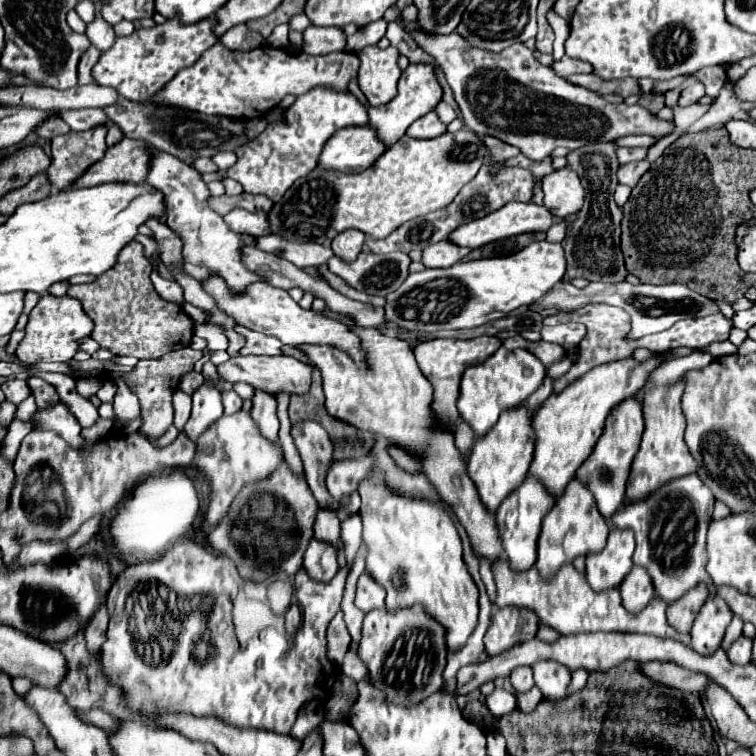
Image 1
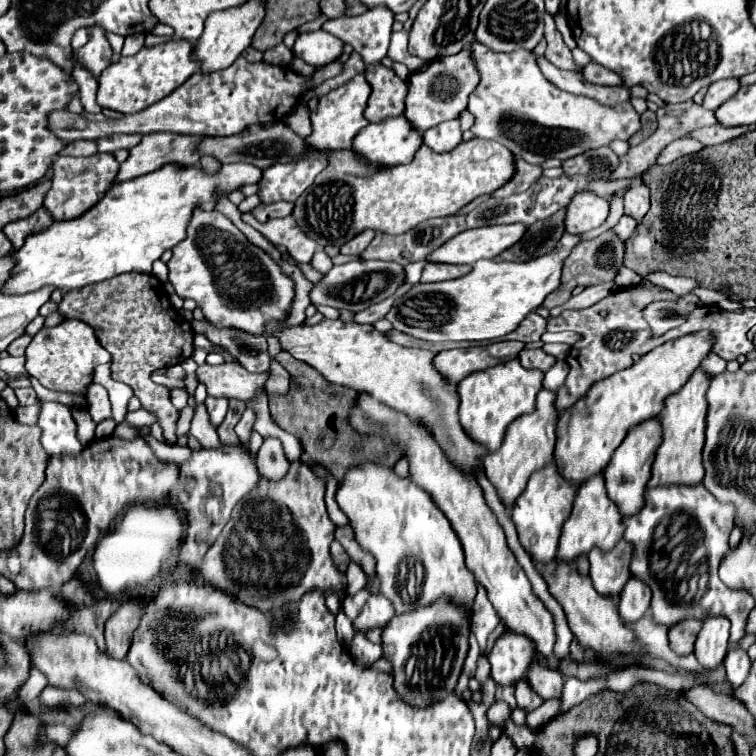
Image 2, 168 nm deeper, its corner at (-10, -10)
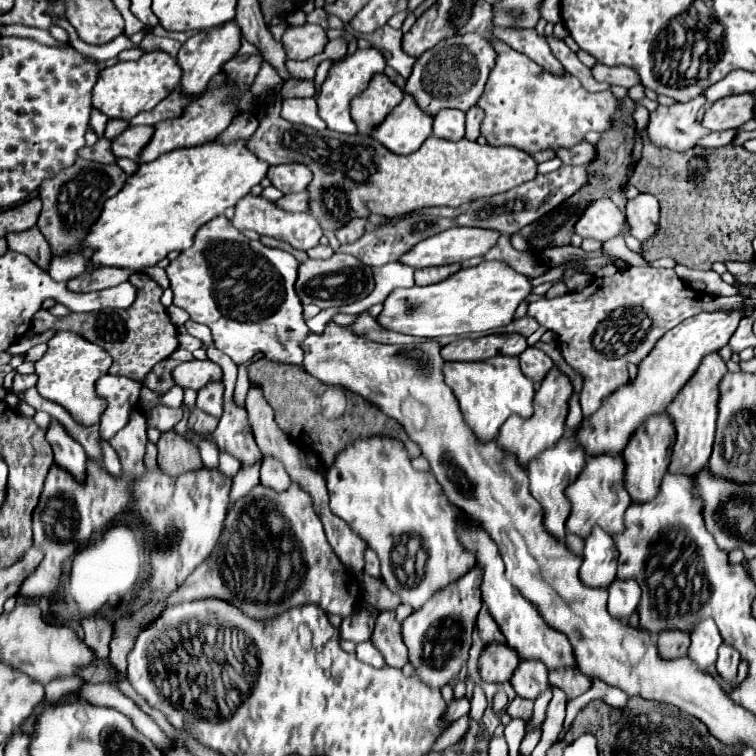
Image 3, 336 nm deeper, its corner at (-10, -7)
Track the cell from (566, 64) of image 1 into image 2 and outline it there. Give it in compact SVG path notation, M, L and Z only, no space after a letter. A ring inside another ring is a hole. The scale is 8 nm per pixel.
M588 63L582 73L590 83L596 83L596 85L622 85L620 75L616 75L614 71L608 71L606 67L600 67L598 63Z

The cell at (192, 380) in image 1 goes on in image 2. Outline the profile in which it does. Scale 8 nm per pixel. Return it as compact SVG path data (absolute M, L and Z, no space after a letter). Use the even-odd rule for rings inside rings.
M203 403L195 406L189 433L198 439L203 448L218 448L222 445L217 429L210 423L208 412Z

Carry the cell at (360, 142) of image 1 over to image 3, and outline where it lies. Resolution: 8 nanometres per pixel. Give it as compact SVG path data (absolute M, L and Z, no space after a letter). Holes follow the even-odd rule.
M406 94L404 100L372 128L370 136L400 156L416 152L432 134L432 116L422 112Z

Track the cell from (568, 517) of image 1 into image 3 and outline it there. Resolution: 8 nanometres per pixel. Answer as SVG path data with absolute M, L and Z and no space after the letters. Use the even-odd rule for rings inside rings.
M600 454L586 460L586 466L580 472L580 476L566 488L566 498L572 506L570 516L566 520L566 530L570 534L588 538L594 526L600 526L608 534L618 534L624 530L624 512L632 504L632 500L624 490L622 474L624 474L624 460L620 454L616 456Z

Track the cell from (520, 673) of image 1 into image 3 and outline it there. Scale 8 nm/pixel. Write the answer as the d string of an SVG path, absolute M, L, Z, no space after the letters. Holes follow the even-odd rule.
M516 696L510 704L508 704L508 708L506 708L506 712L512 716L512 718L524 718L524 720L528 720L530 716L532 716L532 706L534 706L534 702L532 700L526 700L526 698L520 698L520 696Z

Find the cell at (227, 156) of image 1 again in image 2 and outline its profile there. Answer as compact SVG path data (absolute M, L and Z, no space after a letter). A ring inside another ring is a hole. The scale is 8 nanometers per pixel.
M170 163L142 177L120 181L80 219L52 223L46 231L30 235L24 247L12 253L18 265L12 271L14 279L8 279L4 291L8 295L20 295L44 285L70 291L120 273L152 273L152 263L184 239L196 209L216 209L218 197L226 197L244 185L258 183L260 175L262 169L250 163L222 165L216 175L208 175L196 165L182 167Z

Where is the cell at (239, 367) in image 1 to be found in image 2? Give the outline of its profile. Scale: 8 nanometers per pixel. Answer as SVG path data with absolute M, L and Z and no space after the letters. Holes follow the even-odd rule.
M222 363L222 365L200 365L196 369L196 377L206 385L210 397L226 397L226 399L242 399L248 401L258 387L262 387L268 379L268 373L254 375L248 373L240 363Z

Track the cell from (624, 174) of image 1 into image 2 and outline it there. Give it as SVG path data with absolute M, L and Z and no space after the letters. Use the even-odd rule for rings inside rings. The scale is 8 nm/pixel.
M634 183L624 197L624 215L630 215L640 223L650 209L650 191L642 183Z

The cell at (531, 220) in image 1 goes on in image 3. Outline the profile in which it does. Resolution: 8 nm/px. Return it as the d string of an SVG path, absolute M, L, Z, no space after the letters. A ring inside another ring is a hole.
M450 228L406 252L400 262L412 268L442 266L462 262L472 256L484 256L500 238L498 230L484 228Z

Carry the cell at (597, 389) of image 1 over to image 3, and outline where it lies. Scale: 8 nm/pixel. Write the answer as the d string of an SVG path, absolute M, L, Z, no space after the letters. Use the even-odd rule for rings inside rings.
M702 312L666 332L654 344L652 352L638 364L636 378L628 380L616 392L612 392L604 400L602 408L596 410L590 418L584 418L576 428L576 440L584 446L586 456L620 454L640 424L644 424L652 414L666 412L668 404L676 398L676 394L700 366L700 360L728 344L740 320L740 312Z

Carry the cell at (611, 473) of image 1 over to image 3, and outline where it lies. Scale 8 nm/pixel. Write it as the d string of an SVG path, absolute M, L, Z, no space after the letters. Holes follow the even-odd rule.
M658 414L648 418L632 436L628 446L622 452L624 458L624 488L628 490L632 502L648 502L656 498L660 480L666 474L668 468L668 456L672 452L672 440L674 440L674 424L670 424L670 416Z

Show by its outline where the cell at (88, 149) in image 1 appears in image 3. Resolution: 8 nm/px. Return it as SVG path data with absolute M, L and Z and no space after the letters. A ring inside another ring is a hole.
M78 158L72 166L58 172L58 176L46 180L40 186L40 198L44 202L42 214L38 218L38 228L44 232L50 242L52 252L72 252L80 244L80 236L88 232L88 224L96 220L104 200L120 192L124 186L126 174L118 164L98 164Z

